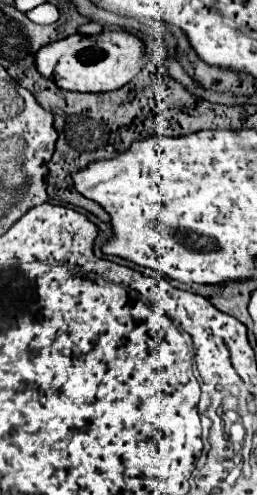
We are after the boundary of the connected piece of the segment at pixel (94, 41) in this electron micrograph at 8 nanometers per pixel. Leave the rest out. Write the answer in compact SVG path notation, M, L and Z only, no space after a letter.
M102 31L98 35L74 33L66 39L52 41L34 53L34 63L44 79L54 81L64 91L100 93L126 85L144 65L142 41L126 31Z

